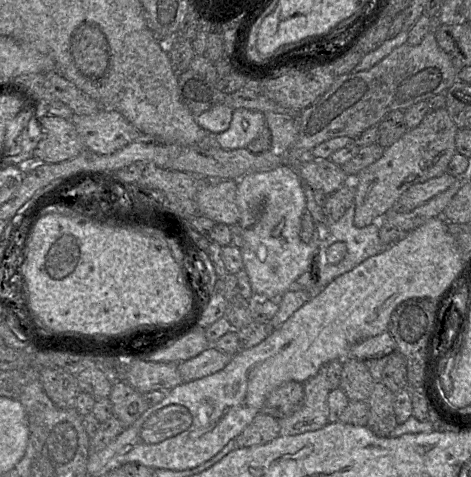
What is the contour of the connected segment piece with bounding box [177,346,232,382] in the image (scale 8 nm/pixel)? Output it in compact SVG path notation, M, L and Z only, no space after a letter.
M209 346L197 356L177 363L183 382L190 382L214 374L223 369L231 360L227 354L215 346Z

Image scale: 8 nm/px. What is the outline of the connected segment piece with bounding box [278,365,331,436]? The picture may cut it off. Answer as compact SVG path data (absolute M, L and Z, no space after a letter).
M327 365L321 366L316 375L303 382L303 387L304 400L300 408L290 416L278 419L281 436L319 430L329 423L327 398L331 390Z

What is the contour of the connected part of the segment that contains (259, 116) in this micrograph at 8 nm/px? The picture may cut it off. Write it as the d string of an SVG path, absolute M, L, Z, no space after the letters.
M246 108L234 109L229 128L213 135L212 142L223 149L246 148L265 125L264 113Z

